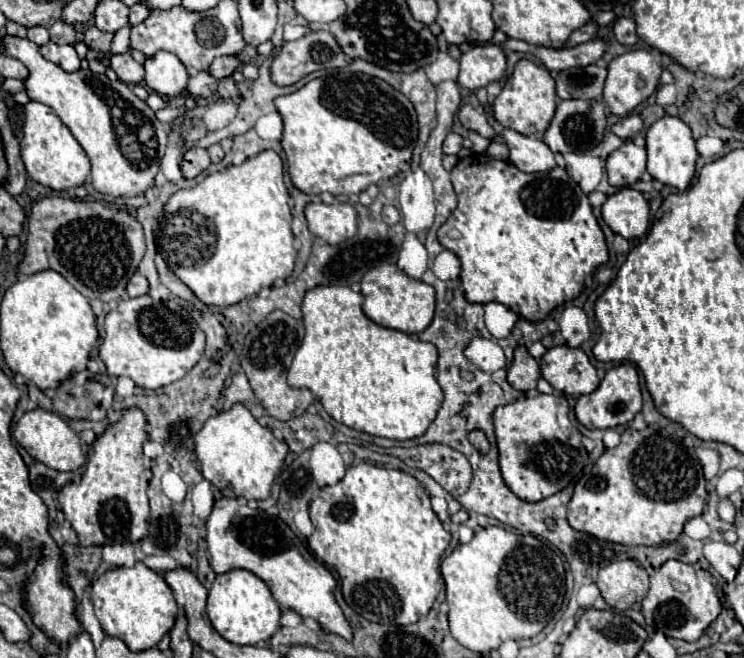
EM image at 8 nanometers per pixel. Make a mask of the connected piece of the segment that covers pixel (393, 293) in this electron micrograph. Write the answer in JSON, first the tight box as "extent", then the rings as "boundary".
{"extent":[362,263,434,333],"boundary":[[[382,263],[374,269],[370,269],[362,281],[362,295],[364,295],[364,313],[368,319],[382,327],[398,329],[404,333],[422,333],[432,317],[434,317],[434,287],[410,279],[398,265],[394,263]]]}

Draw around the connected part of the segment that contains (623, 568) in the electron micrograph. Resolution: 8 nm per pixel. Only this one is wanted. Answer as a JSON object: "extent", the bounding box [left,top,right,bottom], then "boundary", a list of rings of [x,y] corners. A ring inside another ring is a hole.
{"extent":[596,559,648,611],"boundary":[[[632,559],[614,561],[598,573],[596,585],[606,603],[616,611],[626,611],[648,593],[648,573]]]}

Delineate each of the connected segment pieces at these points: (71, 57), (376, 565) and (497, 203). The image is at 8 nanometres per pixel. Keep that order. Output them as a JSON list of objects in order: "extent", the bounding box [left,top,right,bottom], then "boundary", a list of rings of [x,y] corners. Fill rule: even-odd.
[{"extent":[42,43,80,71],"boundary":[[[48,43],[42,45],[42,55],[60,65],[64,71],[78,71],[80,69],[80,57],[74,51],[74,45],[58,45],[58,43]]]},{"extent":[308,461,450,625],"boundary":[[[360,461],[346,471],[342,481],[338,481],[332,487],[322,487],[320,489],[318,497],[312,499],[312,503],[310,503],[310,519],[312,519],[312,525],[314,525],[314,533],[308,537],[308,547],[316,555],[316,559],[326,563],[328,567],[332,567],[340,575],[344,601],[358,615],[362,615],[364,619],[368,619],[372,623],[382,623],[382,625],[410,625],[410,623],[416,623],[420,617],[428,615],[428,611],[432,609],[432,603],[436,601],[436,595],[440,591],[440,557],[450,543],[450,533],[442,527],[438,515],[430,507],[430,497],[424,495],[424,491],[418,487],[418,481],[412,475],[402,473],[398,469],[384,469],[384,467],[376,467],[372,463],[366,463],[366,461]]]},{"extent":[438,153,608,321],"boundary":[[[470,153],[452,169],[452,185],[458,207],[438,229],[438,241],[460,257],[464,295],[472,303],[484,305],[498,301],[528,321],[542,321],[558,305],[576,299],[584,287],[586,275],[608,261],[604,233],[592,213],[588,195],[560,167],[544,173],[524,173],[510,161]]]}]

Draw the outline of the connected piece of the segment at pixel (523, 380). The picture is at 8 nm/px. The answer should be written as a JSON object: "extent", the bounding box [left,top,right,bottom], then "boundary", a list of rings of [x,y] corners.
{"extent":[508,347,540,391],"boundary":[[[518,347],[514,351],[512,367],[508,369],[508,383],[518,391],[534,391],[540,379],[540,365],[528,353],[526,347]]]}

